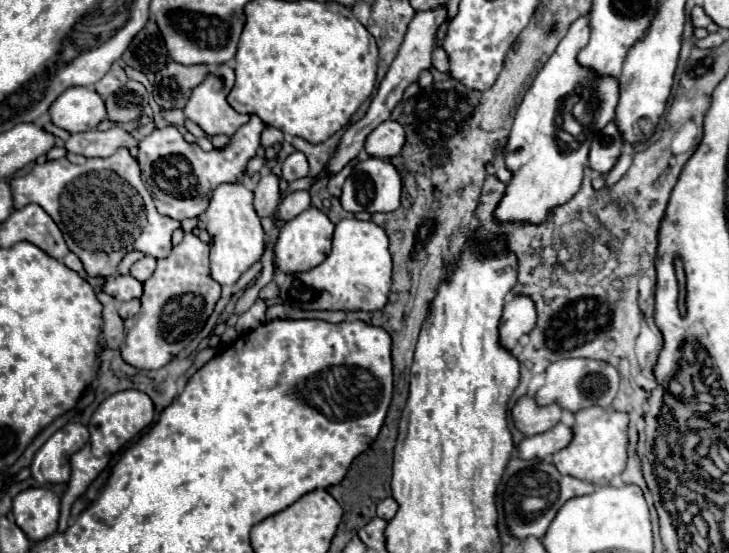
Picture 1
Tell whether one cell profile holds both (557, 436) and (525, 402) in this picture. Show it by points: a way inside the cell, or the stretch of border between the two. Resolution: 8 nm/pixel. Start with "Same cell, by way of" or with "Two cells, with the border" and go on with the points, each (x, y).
Two cells, with the border (525, 437), (538, 435), (538, 433), (544, 433), (544, 431), (552, 429), (552, 427), (555, 427), (558, 423), (561, 423), (563, 420)

